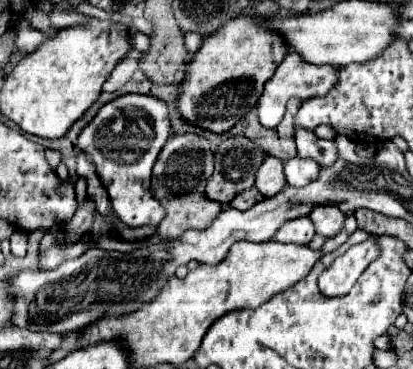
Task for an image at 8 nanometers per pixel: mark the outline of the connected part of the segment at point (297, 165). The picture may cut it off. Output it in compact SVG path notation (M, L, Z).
M294 157L284 163L286 185L292 185L292 187L304 187L306 183L314 181L318 177L318 171L320 171L320 165L312 159Z

